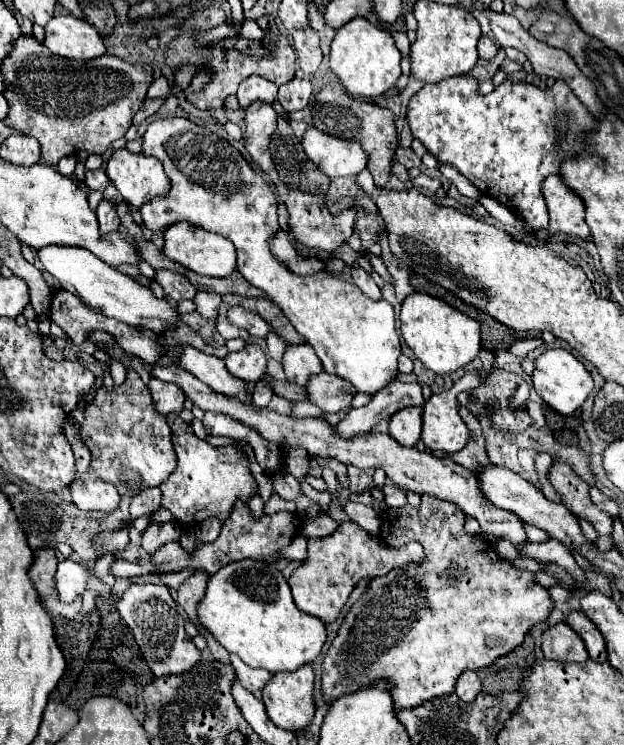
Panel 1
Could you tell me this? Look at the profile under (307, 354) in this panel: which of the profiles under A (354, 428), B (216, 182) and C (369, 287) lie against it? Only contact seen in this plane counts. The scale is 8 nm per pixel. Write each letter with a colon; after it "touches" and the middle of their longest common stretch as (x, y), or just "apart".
A: apart
B: touches (316, 354)
C: apart

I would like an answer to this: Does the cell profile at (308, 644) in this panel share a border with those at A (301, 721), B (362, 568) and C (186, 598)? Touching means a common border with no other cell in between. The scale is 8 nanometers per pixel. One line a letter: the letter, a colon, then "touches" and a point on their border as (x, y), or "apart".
A: touches (291, 670)
B: touches (298, 607)
C: touches (199, 600)

